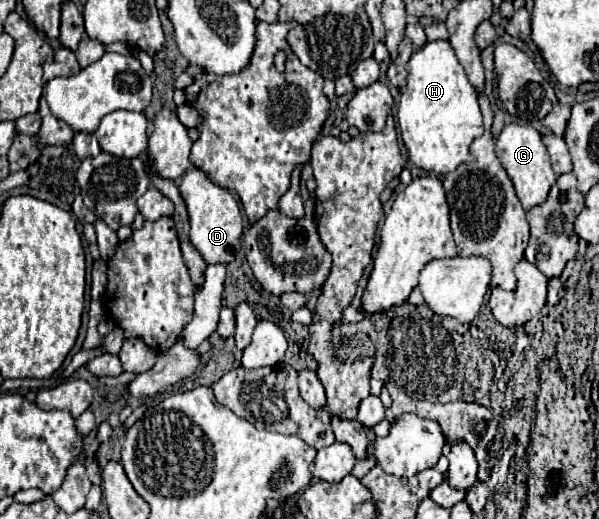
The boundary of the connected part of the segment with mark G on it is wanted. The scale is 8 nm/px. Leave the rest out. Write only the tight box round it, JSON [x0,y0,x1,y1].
[495,125,557,211]

